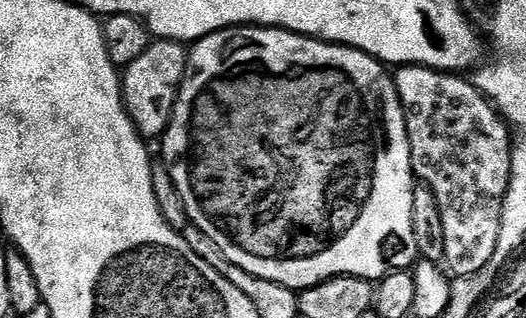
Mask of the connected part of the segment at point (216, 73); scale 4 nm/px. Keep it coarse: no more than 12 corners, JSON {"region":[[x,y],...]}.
{"region":[[193,42],[161,160],[295,291],[419,260],[383,62]]}

